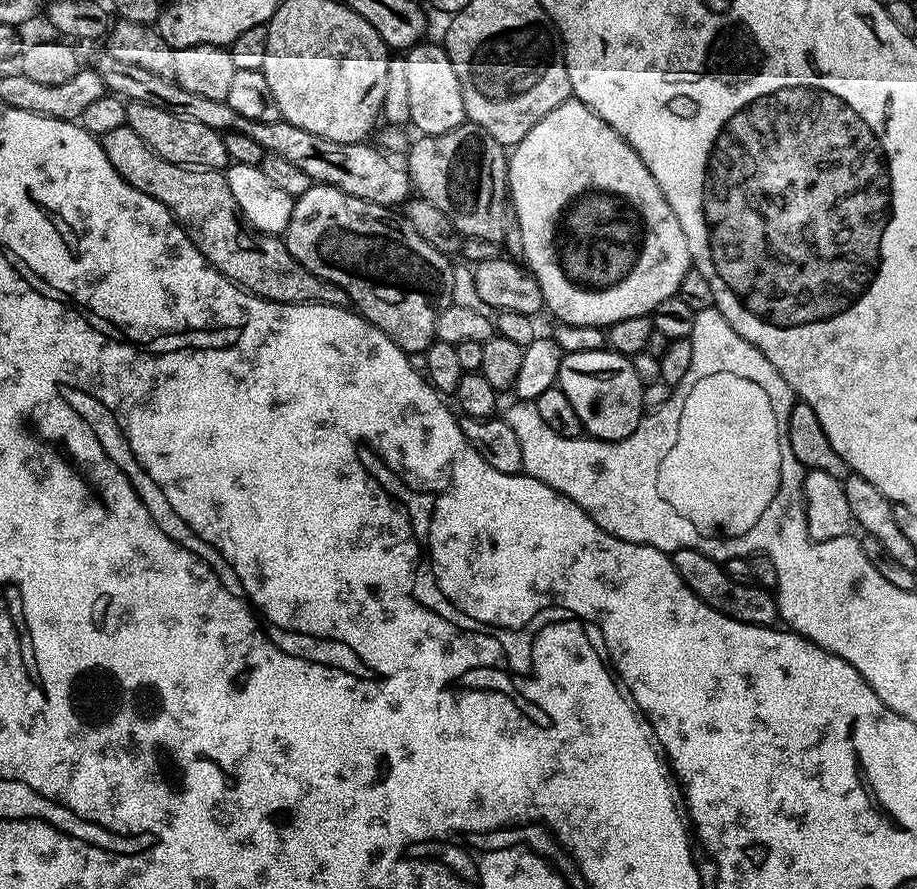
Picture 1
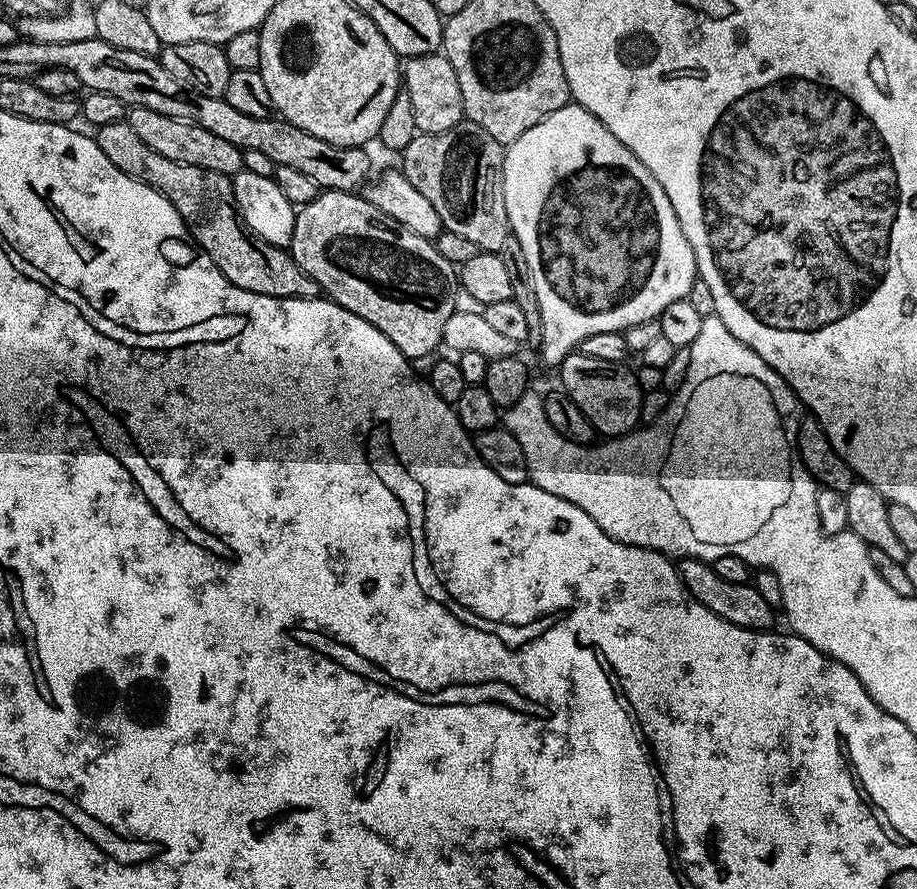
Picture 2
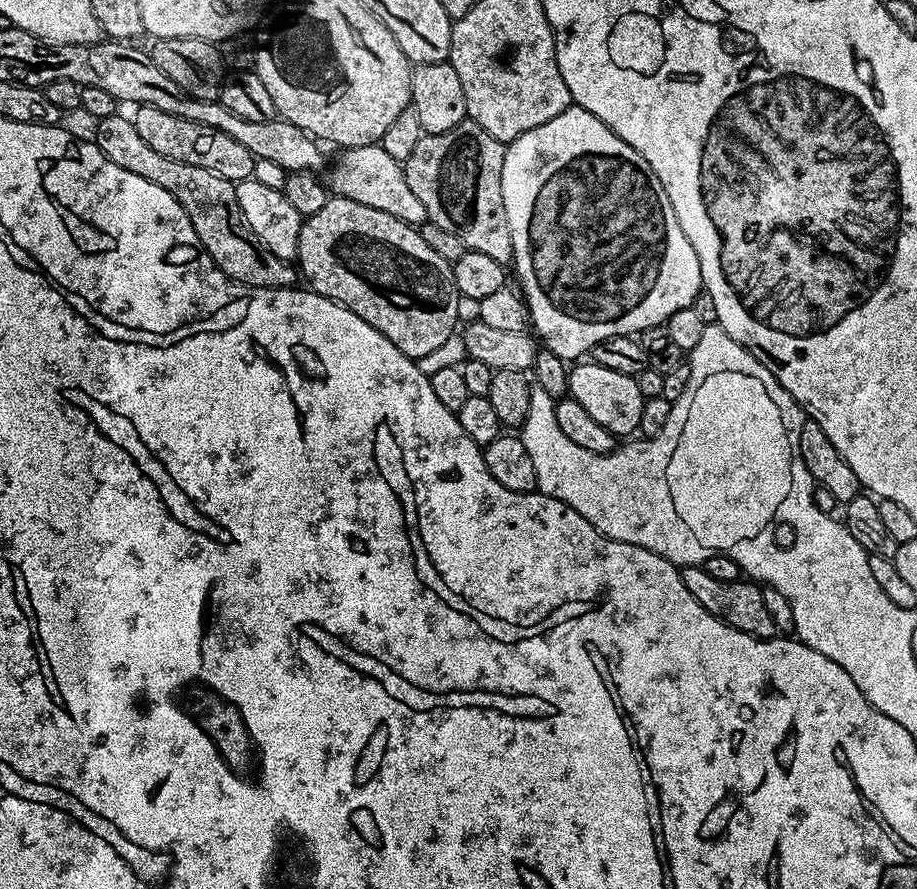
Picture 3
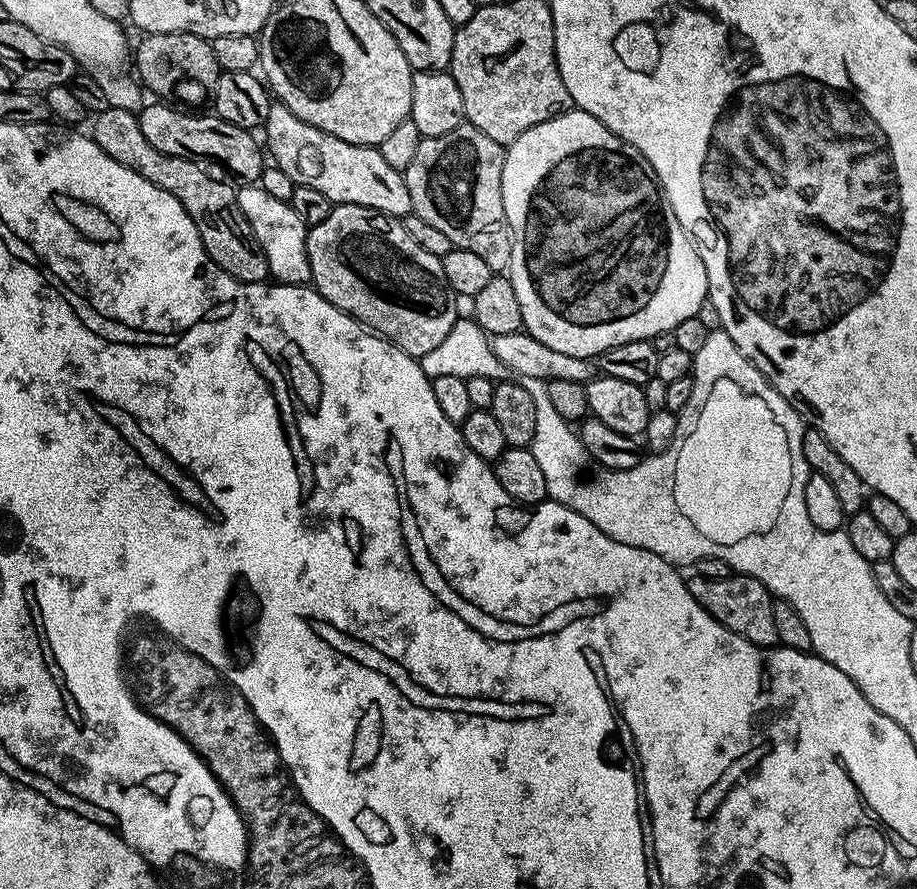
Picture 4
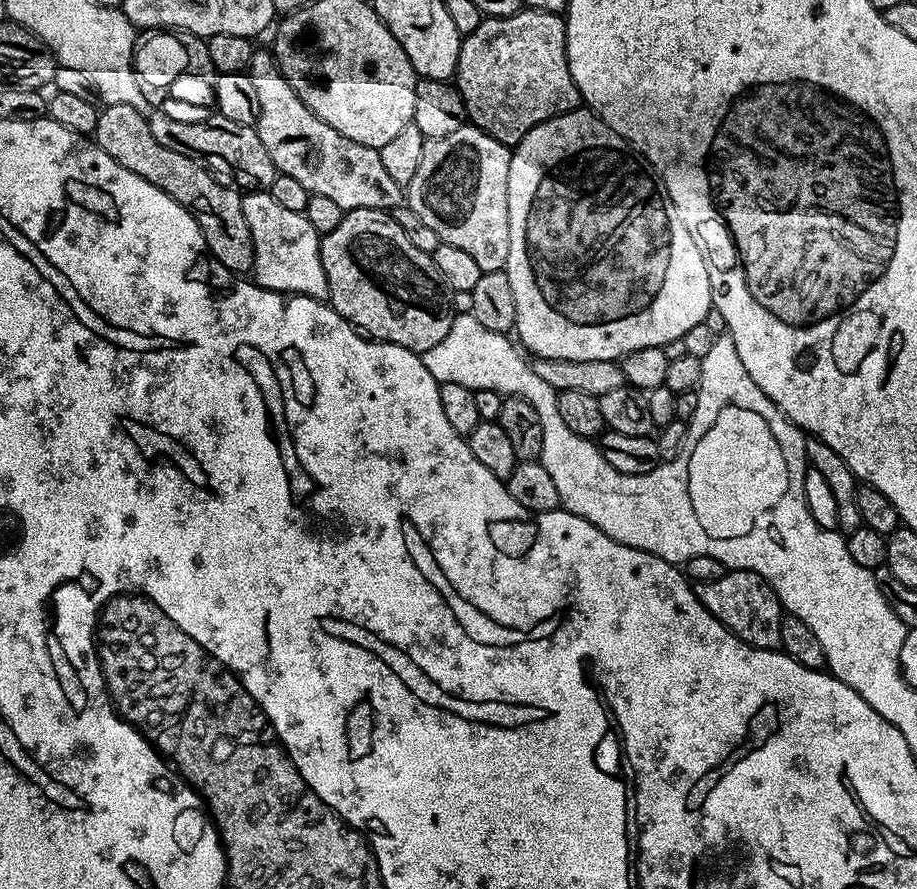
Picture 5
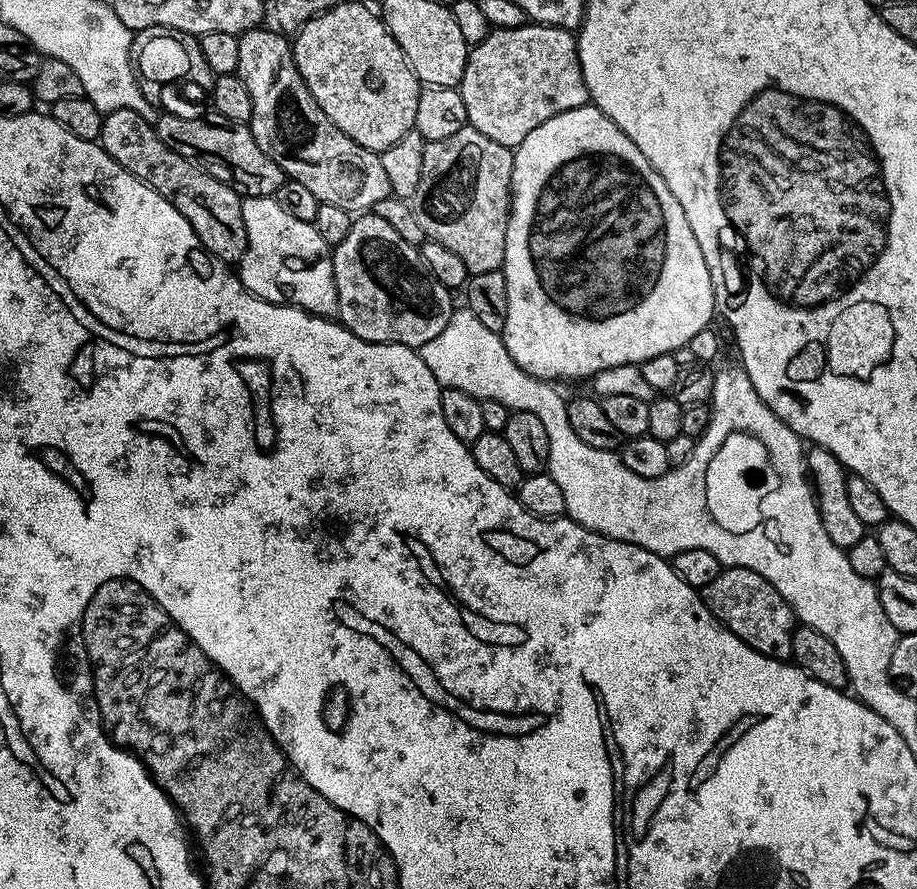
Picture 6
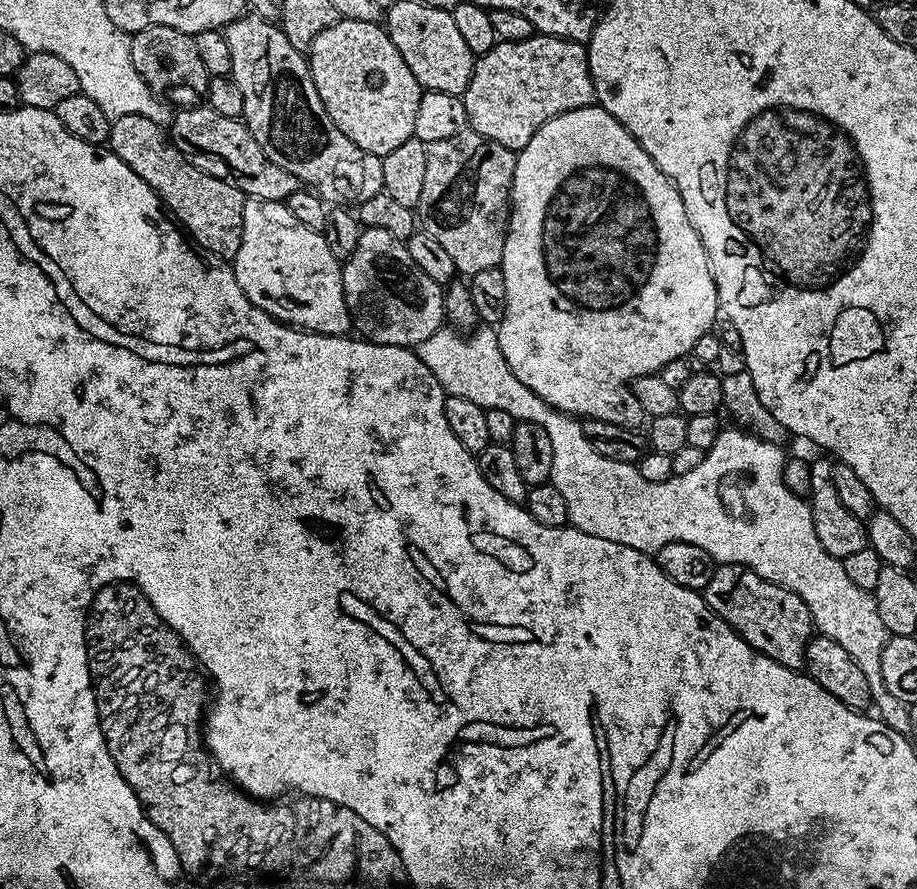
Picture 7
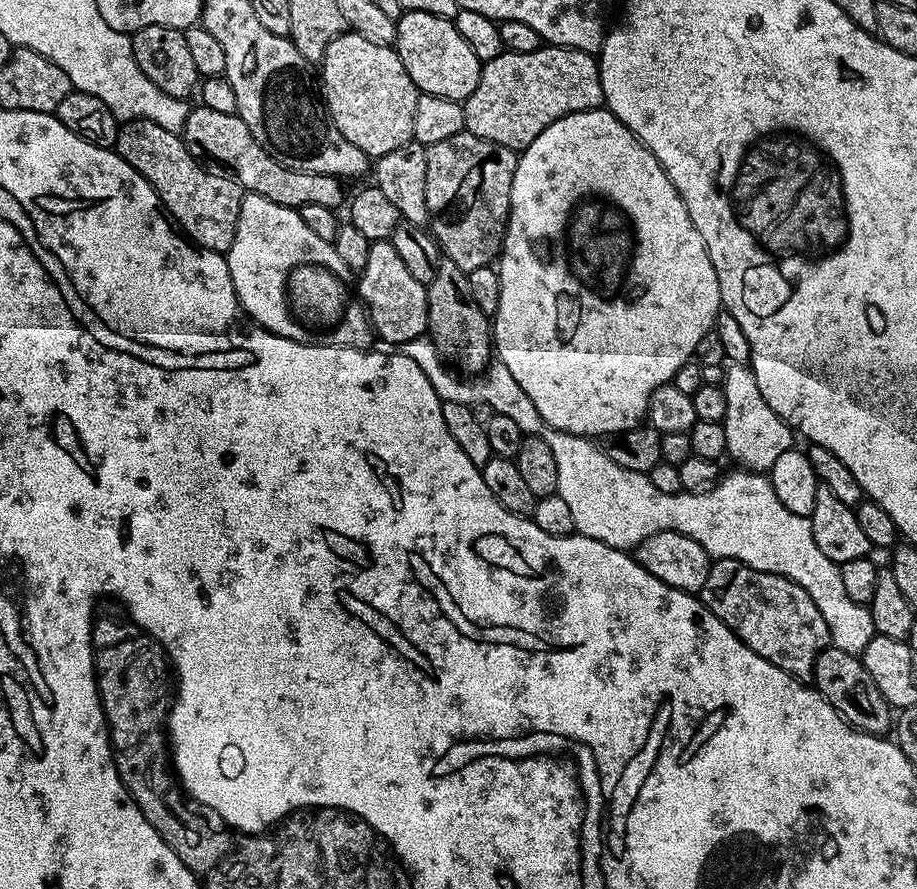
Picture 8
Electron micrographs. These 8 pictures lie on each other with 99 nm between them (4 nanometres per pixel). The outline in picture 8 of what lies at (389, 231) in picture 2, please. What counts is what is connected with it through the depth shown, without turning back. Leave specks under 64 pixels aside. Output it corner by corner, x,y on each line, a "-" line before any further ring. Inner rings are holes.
377,240
370,246
370,255
366,266
358,274
360,280
359,303
368,313
368,323
373,333
385,340
388,346
403,346
428,331
428,290
425,284
418,282
409,268
402,263
398,250
392,243

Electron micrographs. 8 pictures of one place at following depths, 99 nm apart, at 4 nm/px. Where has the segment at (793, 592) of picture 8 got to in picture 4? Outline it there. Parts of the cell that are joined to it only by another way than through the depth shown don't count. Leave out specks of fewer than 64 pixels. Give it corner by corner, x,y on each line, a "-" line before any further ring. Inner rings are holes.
699,574
689,575
686,580
690,594
722,626
726,626
734,634
746,638
751,644
760,648
775,648
780,639
774,627
774,599
767,586
758,582
758,578
733,574
730,578
706,578

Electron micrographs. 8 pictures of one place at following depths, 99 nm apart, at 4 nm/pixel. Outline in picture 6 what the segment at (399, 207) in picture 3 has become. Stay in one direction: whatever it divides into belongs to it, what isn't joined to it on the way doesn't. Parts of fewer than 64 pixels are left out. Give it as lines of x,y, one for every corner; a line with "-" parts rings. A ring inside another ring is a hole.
264,27
240,33
238,42
238,75
250,90
250,127
258,146
278,162
287,179
302,182
321,204
342,206
342,210
353,214
375,209
382,198
392,195
379,155
358,146
326,118
302,74
298,74
289,37

